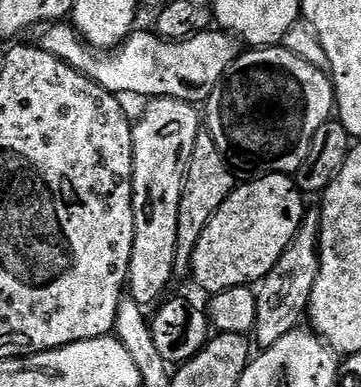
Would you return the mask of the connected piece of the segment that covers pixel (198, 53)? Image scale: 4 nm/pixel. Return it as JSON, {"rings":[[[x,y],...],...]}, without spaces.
{"rings":[[[49,24],[40,31],[41,49],[51,52],[51,56],[63,60],[80,74],[99,83],[104,90],[118,96],[138,94],[144,100],[182,98],[185,102],[196,103],[197,98],[208,96],[208,86],[217,81],[218,85],[230,73],[239,57],[238,43],[233,35],[220,28],[202,30],[200,34],[192,34],[179,42],[168,41],[152,29],[137,28],[116,48],[98,52],[72,25],[61,25],[65,24]]]}

